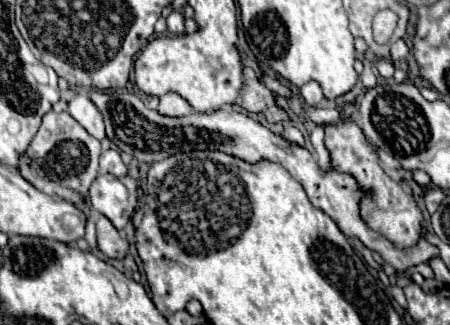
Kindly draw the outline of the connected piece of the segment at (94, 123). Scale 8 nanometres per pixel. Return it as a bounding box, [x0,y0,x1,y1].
[68,94,106,140]

